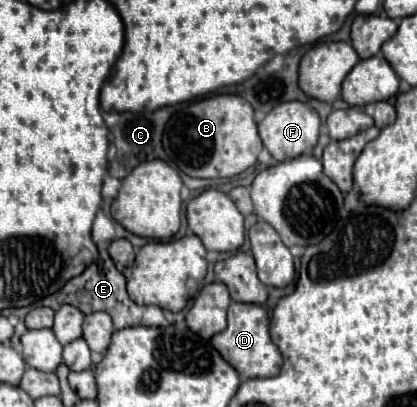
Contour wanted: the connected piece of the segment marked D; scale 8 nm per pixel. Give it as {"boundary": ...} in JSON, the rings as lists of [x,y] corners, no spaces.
{"boundary":[[[233,302],[227,312],[227,328],[211,338],[211,344],[219,354],[243,376],[243,378],[265,378],[277,376],[283,364],[279,348],[269,336],[269,318],[259,304]]]}

